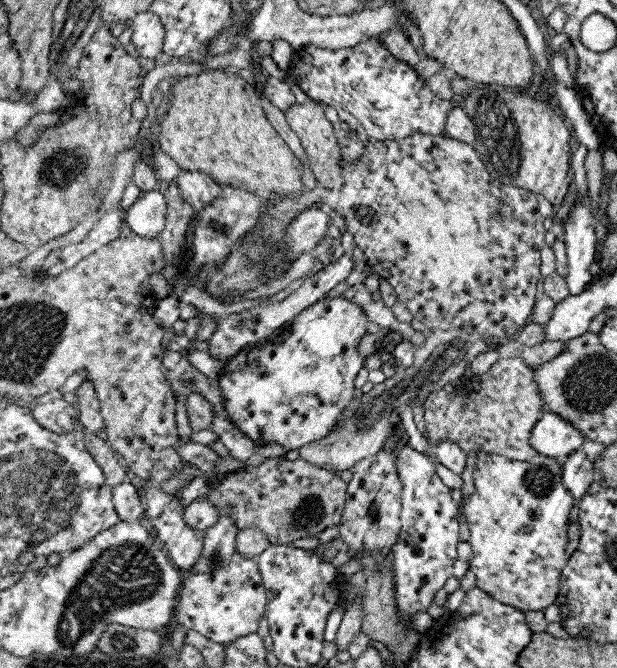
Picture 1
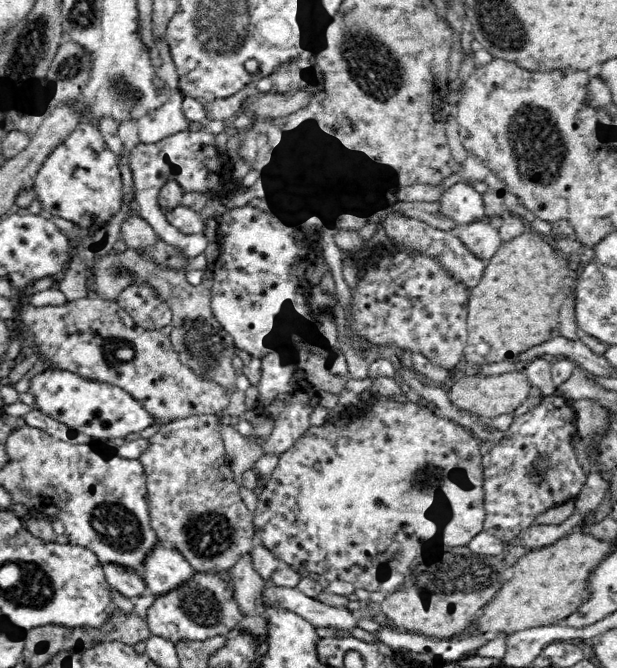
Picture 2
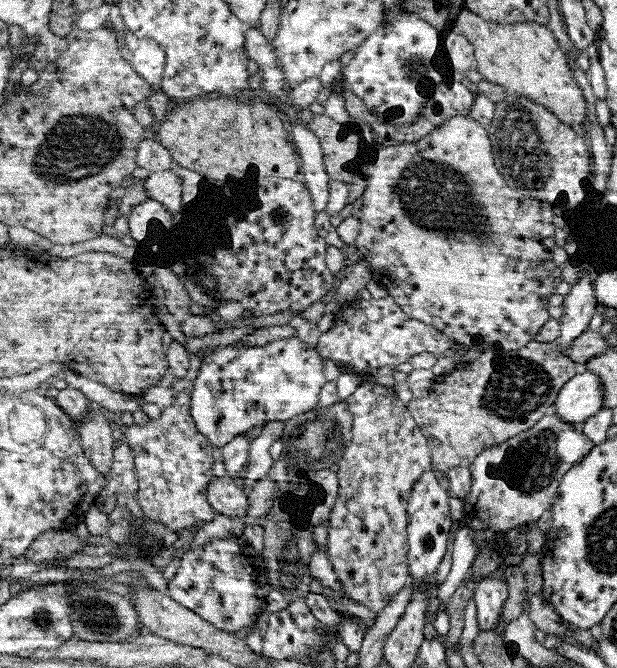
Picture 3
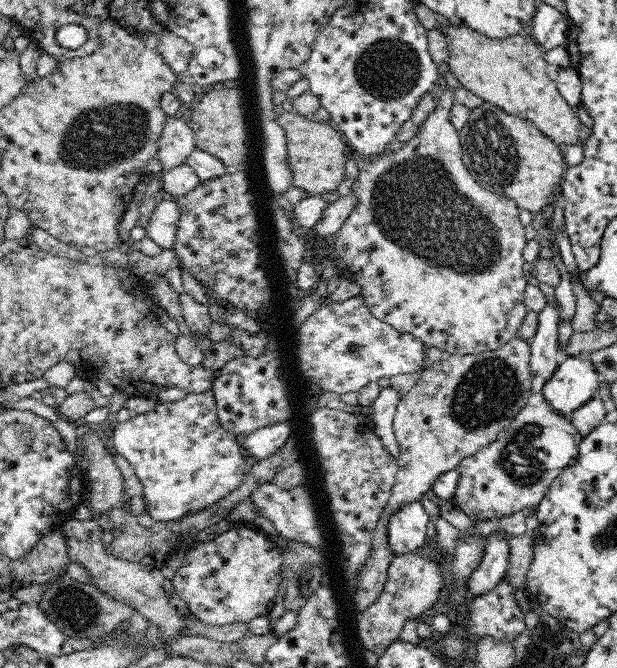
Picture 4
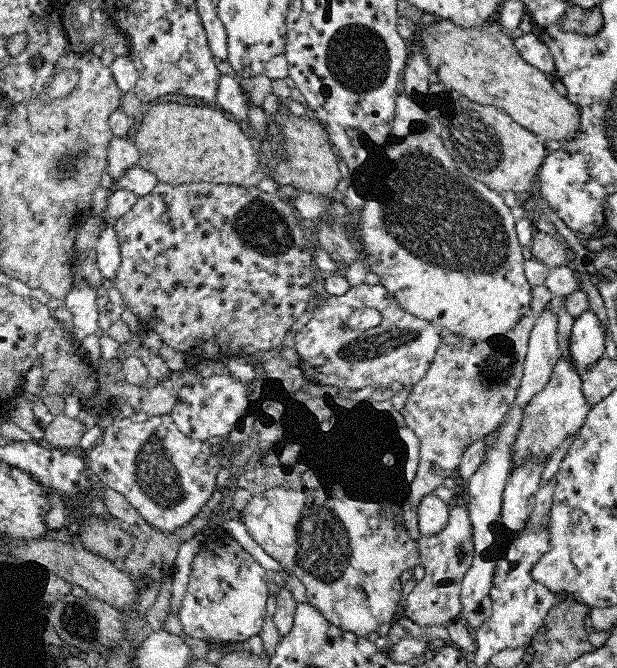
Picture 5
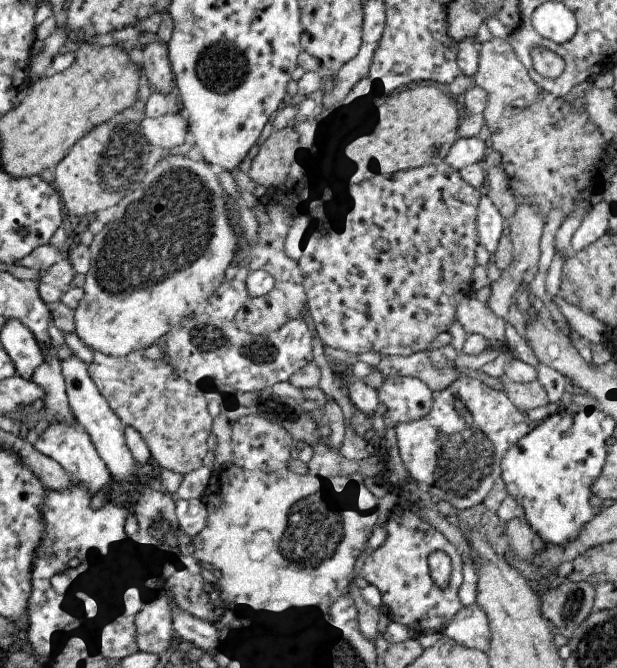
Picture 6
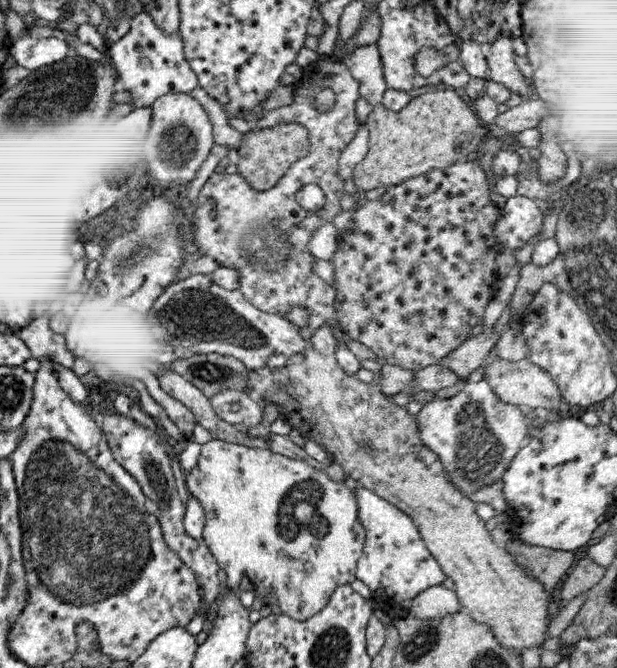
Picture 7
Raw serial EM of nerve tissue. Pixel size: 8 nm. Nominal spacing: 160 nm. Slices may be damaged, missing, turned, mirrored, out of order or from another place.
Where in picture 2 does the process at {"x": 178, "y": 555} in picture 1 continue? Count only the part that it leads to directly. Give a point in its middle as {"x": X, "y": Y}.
{"x": 189, "y": 159}

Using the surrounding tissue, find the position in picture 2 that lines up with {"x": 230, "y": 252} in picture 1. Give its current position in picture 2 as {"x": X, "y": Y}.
{"x": 418, "y": 270}

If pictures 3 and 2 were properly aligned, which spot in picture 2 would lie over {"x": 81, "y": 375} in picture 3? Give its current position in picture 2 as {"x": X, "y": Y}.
{"x": 311, "y": 95}

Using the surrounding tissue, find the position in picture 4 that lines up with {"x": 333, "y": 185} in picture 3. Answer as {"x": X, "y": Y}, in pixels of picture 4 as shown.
{"x": 304, "y": 190}

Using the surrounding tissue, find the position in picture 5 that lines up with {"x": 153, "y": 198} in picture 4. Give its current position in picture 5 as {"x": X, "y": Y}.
{"x": 105, "y": 230}

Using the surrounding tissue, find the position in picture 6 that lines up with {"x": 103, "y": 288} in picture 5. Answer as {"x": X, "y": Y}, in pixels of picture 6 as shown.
{"x": 487, "y": 257}

